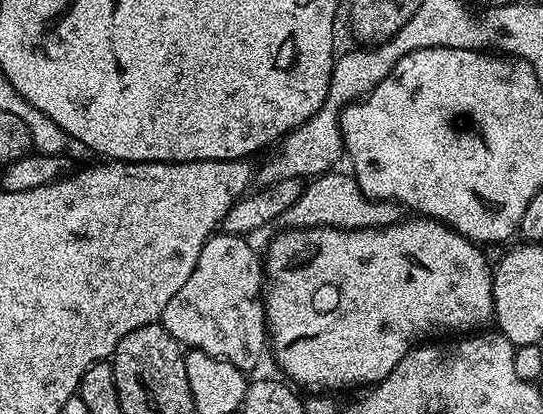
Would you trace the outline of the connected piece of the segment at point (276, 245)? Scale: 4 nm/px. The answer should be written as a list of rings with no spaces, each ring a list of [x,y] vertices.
[[[425,217],[403,218],[388,227],[368,227],[365,230],[346,230],[342,227],[316,227],[312,234],[306,229],[286,229],[283,235],[275,234],[264,251],[264,308],[266,313],[266,333],[268,347],[274,351],[274,359],[291,384],[299,388],[311,387],[314,393],[335,393],[341,387],[358,387],[361,383],[379,383],[412,348],[439,337],[454,337],[459,333],[470,333],[481,323],[491,322],[494,313],[494,272],[492,264],[486,260],[482,247],[473,239],[465,239],[458,231]]]

